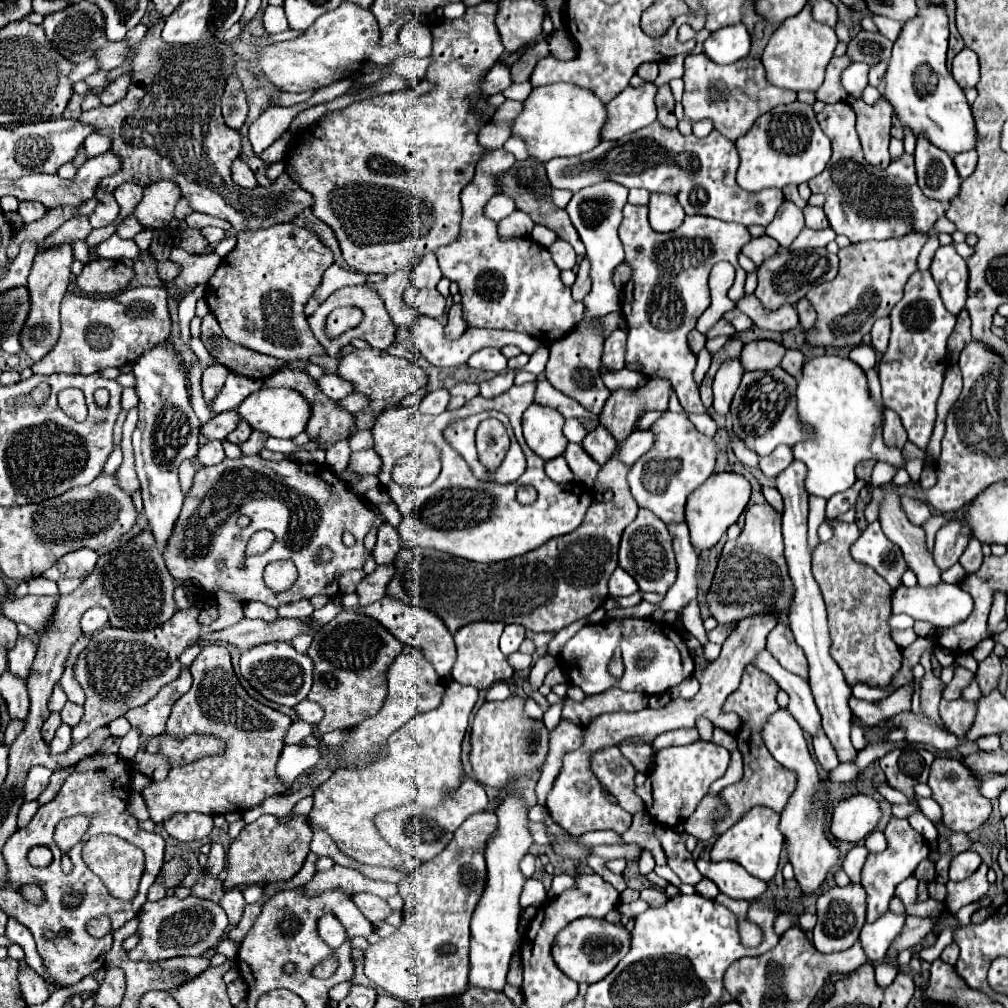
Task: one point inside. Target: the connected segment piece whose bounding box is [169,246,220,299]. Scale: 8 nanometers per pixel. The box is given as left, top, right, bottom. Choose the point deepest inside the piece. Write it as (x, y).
(194, 269)

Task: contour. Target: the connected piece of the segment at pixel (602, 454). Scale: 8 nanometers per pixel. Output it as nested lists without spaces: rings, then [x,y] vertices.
[[[596,427],[594,431],[590,431],[584,441],[582,441],[584,451],[598,463],[604,465],[616,451],[616,441],[614,437],[610,437],[610,433],[606,433],[604,427]]]

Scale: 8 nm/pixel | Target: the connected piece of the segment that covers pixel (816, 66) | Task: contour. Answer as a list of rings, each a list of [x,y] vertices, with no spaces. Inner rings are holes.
[[[806,5],[798,15],[788,17],[770,37],[762,53],[762,63],[766,67],[768,81],[776,87],[792,91],[816,91],[824,81],[824,71],[834,55],[836,43],[838,39],[834,29],[820,25],[818,21],[812,21],[810,7]]]

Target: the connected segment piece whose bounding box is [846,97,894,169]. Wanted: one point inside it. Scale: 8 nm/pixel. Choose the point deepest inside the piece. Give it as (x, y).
(874, 121)

